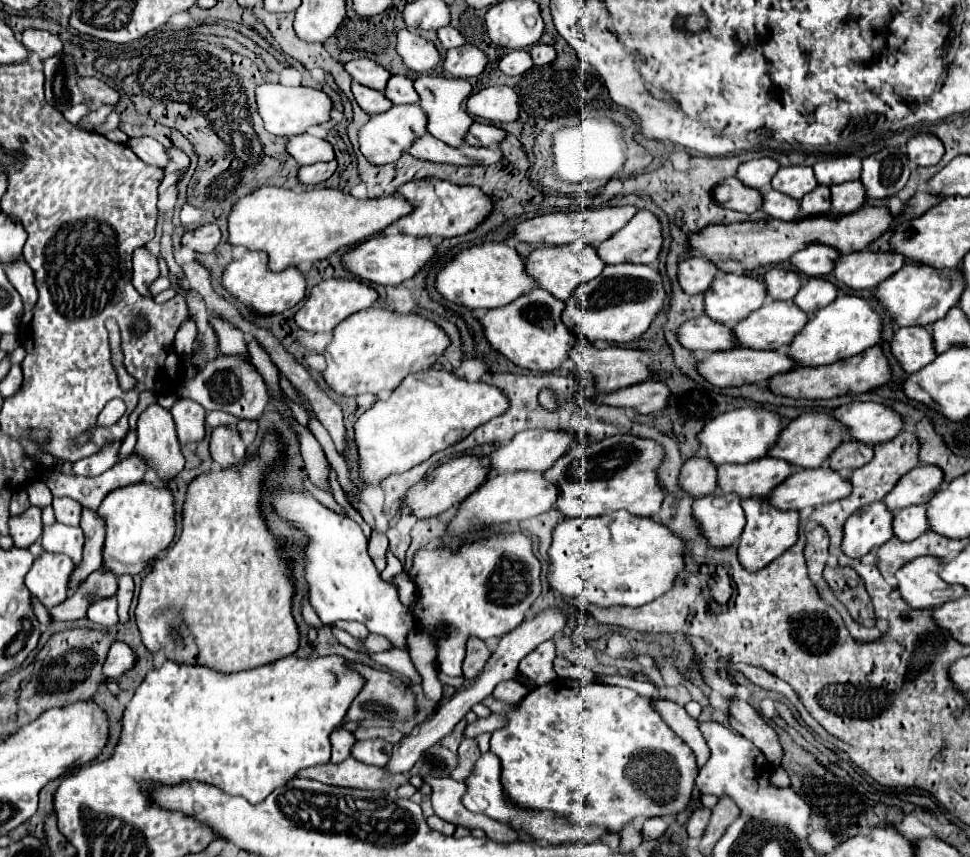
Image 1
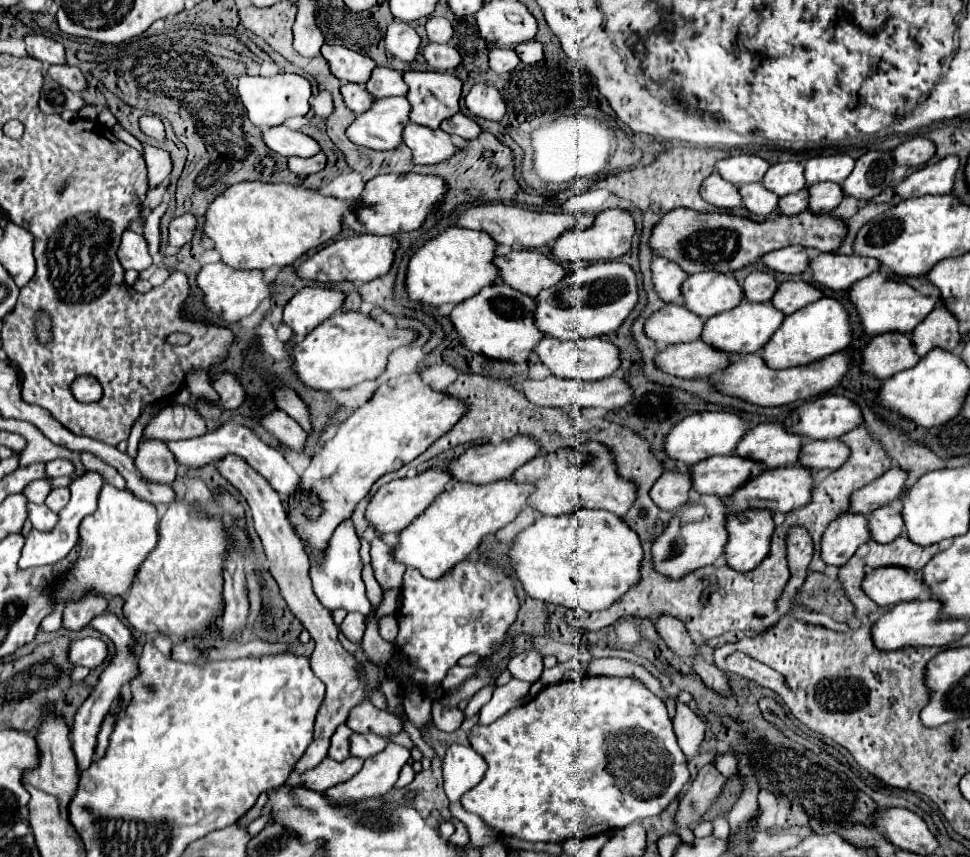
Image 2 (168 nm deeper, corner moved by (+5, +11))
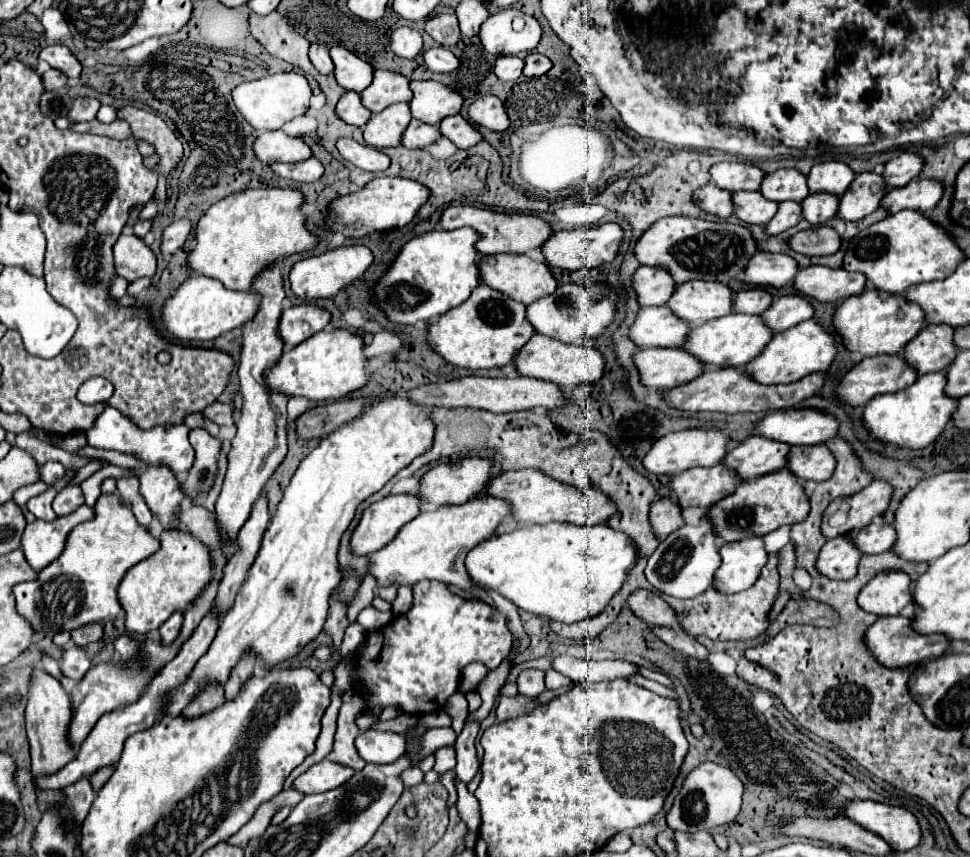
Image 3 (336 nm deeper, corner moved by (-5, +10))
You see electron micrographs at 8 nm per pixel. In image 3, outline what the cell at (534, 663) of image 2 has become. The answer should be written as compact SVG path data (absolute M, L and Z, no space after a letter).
M524 669L518 675L516 683L518 683L518 693L528 695L528 697L536 697L546 689L544 671L540 671L540 669Z

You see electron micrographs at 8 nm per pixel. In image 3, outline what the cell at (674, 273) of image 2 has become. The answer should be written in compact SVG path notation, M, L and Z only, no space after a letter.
M642 265L632 277L640 305L666 305L676 289L676 281L666 267Z

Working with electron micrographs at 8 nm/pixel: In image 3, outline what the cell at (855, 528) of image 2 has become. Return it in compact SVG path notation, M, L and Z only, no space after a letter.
M850 535L828 539L820 551L816 567L830 579L852 579L862 553Z

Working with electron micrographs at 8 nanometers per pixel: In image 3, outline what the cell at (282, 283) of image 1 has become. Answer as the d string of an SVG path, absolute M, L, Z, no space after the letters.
M190 275L178 291L164 303L164 325L176 339L216 339L226 331L242 327L248 323L260 305L262 295L258 291L232 291L222 285L222 281L206 275Z

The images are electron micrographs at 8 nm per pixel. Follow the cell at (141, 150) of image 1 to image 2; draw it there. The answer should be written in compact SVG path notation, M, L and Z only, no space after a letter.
M144 144L144 160L146 160L146 168L148 168L148 186L156 188L160 184L164 184L164 180L170 176L172 170L172 160L168 156L168 152Z

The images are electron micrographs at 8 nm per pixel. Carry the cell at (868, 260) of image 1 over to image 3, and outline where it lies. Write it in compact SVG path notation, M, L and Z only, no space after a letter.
M810 265L798 271L794 279L796 291L818 301L840 301L850 295L862 293L866 277L862 273L850 273L844 267L832 269L824 265Z

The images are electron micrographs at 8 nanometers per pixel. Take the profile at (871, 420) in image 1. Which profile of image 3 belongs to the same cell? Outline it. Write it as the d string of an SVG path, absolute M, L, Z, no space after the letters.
M818 409L772 411L760 421L760 435L788 445L820 445L838 435L840 421Z

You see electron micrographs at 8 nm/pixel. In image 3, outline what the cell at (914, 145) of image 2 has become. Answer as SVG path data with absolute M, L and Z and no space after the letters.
M904 151L886 163L884 179L890 187L902 187L920 175L922 163L924 163L924 159L920 153Z

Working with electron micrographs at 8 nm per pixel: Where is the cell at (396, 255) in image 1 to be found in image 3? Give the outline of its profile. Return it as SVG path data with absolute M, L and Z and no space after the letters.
M346 245L346 247L332 249L322 255L298 261L290 271L290 285L292 285L292 291L308 303L314 299L334 297L342 287L360 279L372 263L374 263L374 253L366 245Z

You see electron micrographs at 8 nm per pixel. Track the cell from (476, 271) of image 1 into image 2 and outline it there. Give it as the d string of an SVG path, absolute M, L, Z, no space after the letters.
M450 226L410 256L406 270L408 300L428 306L442 306L460 304L466 298L478 294L484 286L490 286L498 280L498 272L492 264L494 248L496 242L492 242L488 234Z

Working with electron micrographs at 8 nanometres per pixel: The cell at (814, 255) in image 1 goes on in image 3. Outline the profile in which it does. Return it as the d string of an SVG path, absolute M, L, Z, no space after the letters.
M756 253L748 267L744 281L758 287L786 287L798 273L798 261L786 253Z

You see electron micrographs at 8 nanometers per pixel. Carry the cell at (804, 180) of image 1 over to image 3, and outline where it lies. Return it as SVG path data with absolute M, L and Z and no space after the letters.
M778 169L764 177L762 195L770 201L802 201L810 191L806 183L806 175L796 169Z

